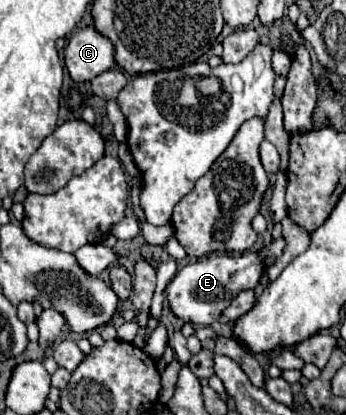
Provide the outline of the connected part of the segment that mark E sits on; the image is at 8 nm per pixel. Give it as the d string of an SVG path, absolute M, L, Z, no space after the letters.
M247 252L247 254L213 254L209 258L197 260L195 264L187 264L181 268L173 282L167 284L167 300L171 312L191 324L209 326L215 322L223 310L231 304L231 300L241 292L259 286L263 276L263 254Z

